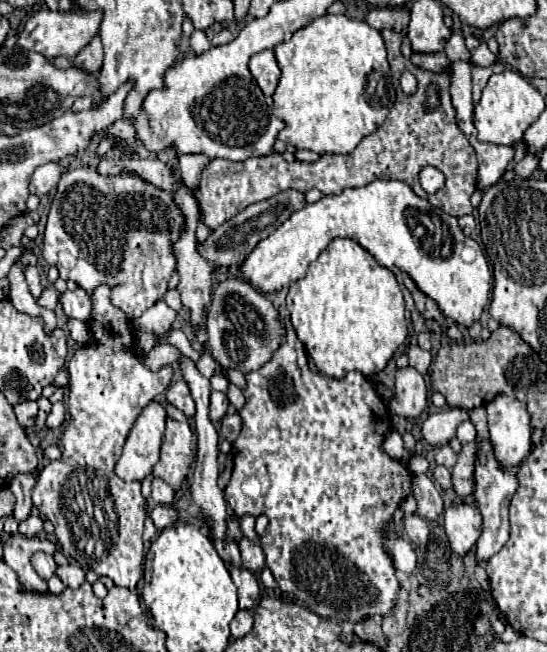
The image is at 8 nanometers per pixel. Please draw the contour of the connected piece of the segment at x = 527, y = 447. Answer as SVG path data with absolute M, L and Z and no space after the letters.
M497 395L487 403L489 441L501 469L519 465L531 451L531 425L525 403L507 395Z

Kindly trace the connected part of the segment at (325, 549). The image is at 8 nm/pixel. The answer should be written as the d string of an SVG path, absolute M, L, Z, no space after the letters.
M281 317L281 321L287 327L287 341L279 347L279 351L273 355L273 359L269 363L265 363L259 371L251 371L245 375L247 379L247 389L245 393L245 407L239 411L239 415L243 417L243 429L237 437L237 441L233 443L233 475L229 485L225 487L225 499L229 503L229 507L233 509L235 515L267 515L269 517L269 527L265 531L265 535L261 535L261 547L265 551L267 557L267 567L271 569L279 589L283 593L291 591L299 603L311 611L315 611L321 617L333 619L333 621L351 621L355 623L355 619L363 619L363 615L379 615L385 617L397 597L399 591L399 581L395 577L395 567L391 563L391 557L387 555L387 551L383 549L383 541L381 541L381 533L379 529L383 527L385 521L389 521L393 517L393 511L399 507L399 503L411 495L411 483L413 483L413 475L409 473L409 469L405 467L405 463L391 459L383 449L381 449L381 441L385 437L385 433L389 431L389 413L385 403L379 399L379 395L375 393L373 385L357 371L347 373L343 379L329 379L329 377L321 377L319 373L313 373L307 367L307 359L305 359L305 349L303 343L297 339L295 329L291 327L289 319Z

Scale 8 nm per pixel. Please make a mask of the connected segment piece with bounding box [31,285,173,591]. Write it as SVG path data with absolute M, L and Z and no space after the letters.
M97 285L93 291L93 309L89 319L89 329L93 341L87 345L79 345L79 349L69 359L69 421L61 433L61 451L63 457L59 461L49 461L37 477L37 483L31 491L33 505L41 511L45 519L55 525L57 543L61 545L63 553L81 565L85 571L95 571L107 575L119 587L127 587L135 591L137 581L143 577L143 521L147 517L147 501L141 495L141 483L131 481L125 483L115 475L115 463L121 457L121 449L125 439L137 419L137 415L159 395L167 391L173 379L171 365L161 367L159 371L151 371L145 367L145 357L135 353L133 343L133 329L129 325L127 315L111 303L111 287Z

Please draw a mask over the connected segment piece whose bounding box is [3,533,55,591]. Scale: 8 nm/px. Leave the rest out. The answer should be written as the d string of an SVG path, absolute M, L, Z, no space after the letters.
M19 533L11 535L5 541L3 561L17 573L19 583L23 585L25 591L47 591L47 581L43 581L31 565L31 557L37 551L53 555L55 545L45 537L23 537Z

